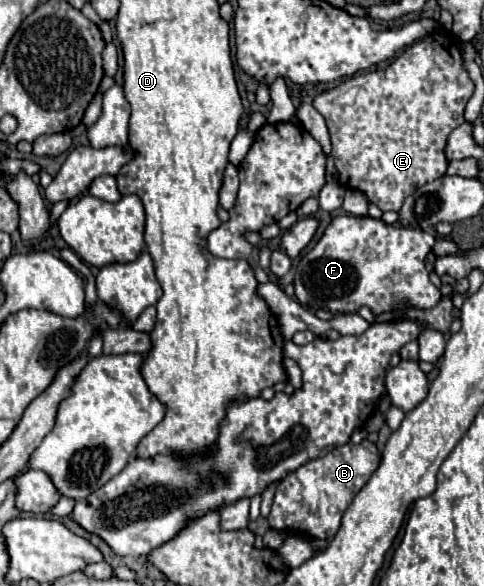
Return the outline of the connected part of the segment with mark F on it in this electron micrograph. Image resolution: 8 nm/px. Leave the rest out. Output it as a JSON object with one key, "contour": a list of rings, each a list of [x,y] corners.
{"contour":[[[334,218],[320,242],[298,262],[296,298],[310,310],[330,310],[332,314],[358,312],[362,306],[368,306],[374,314],[404,308],[430,310],[442,298],[440,290],[436,294],[426,268],[426,256],[434,242],[436,238],[428,232],[388,226],[374,218]]]}

